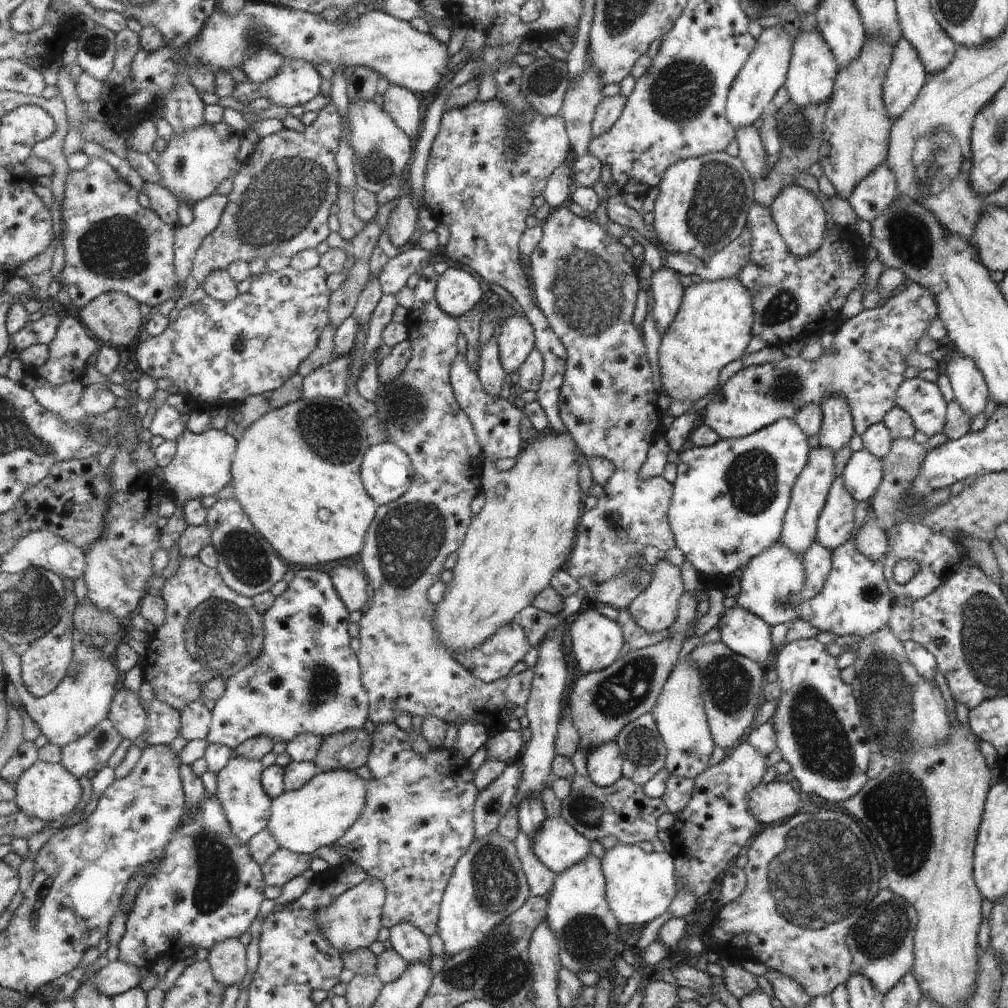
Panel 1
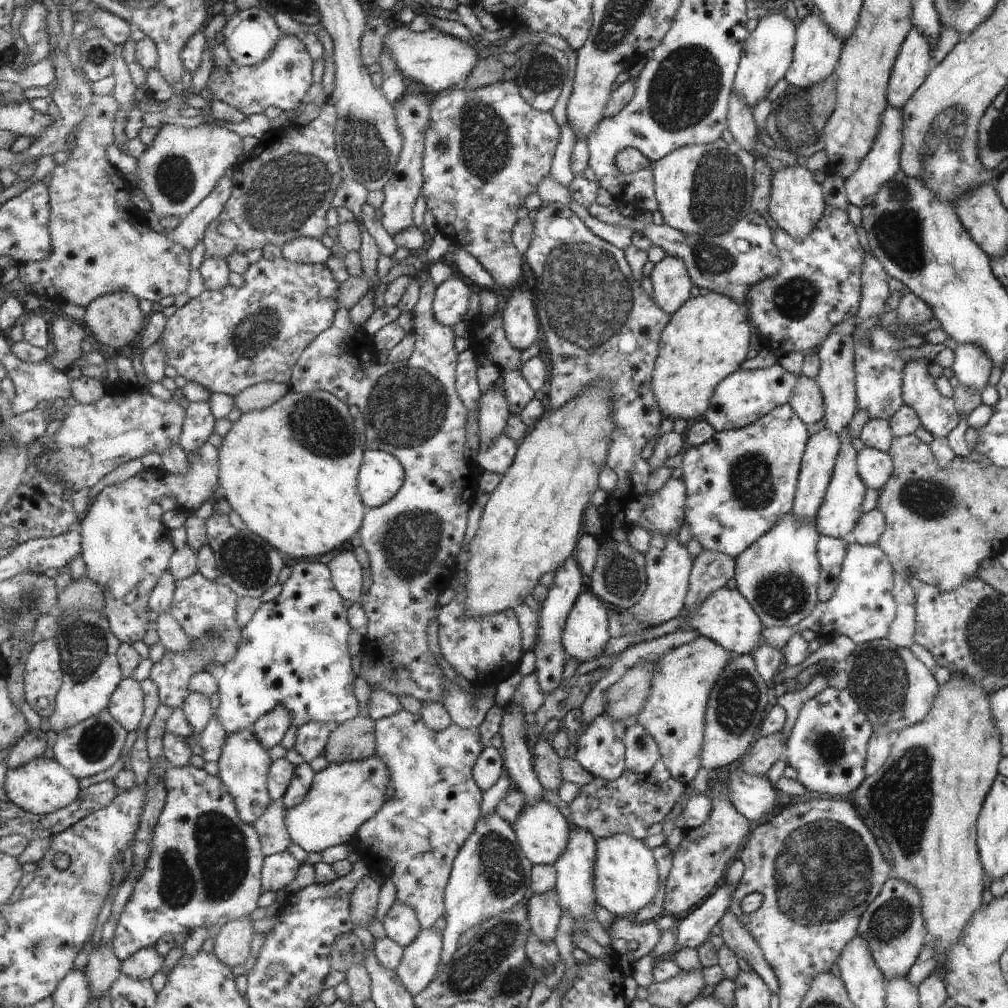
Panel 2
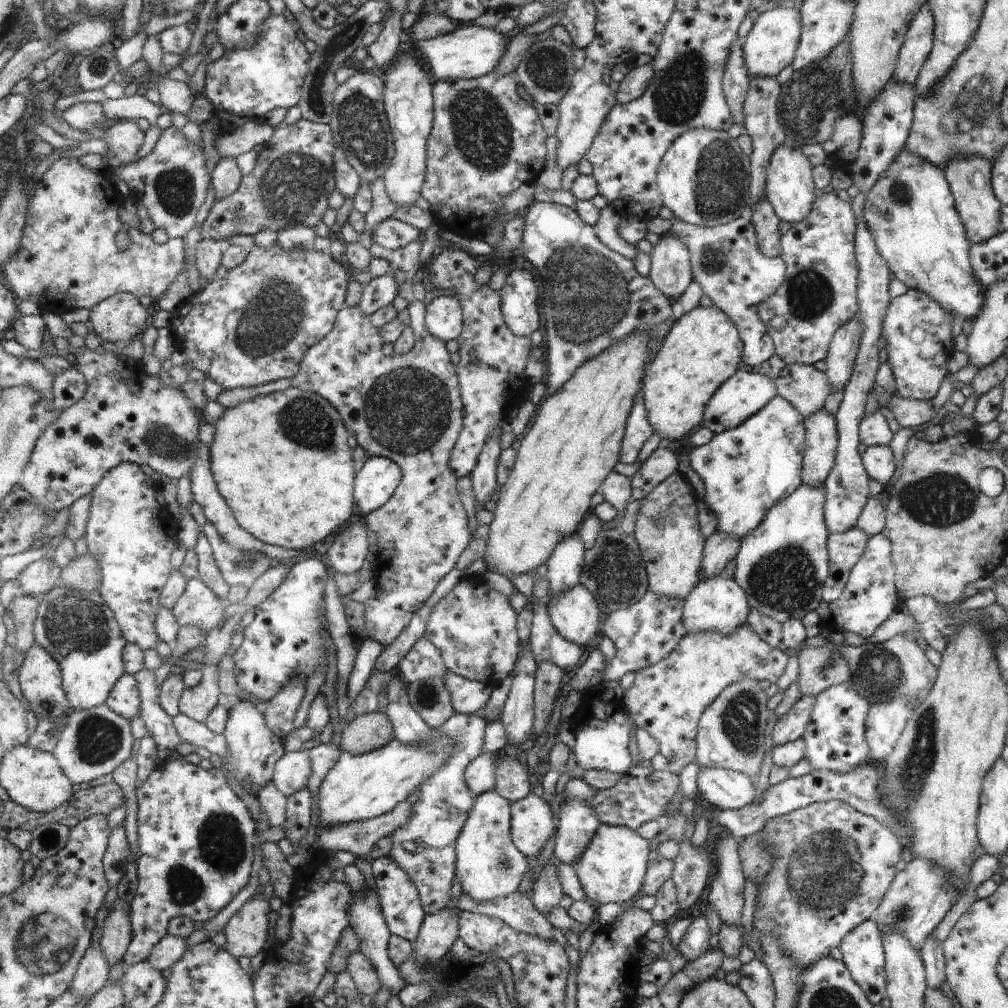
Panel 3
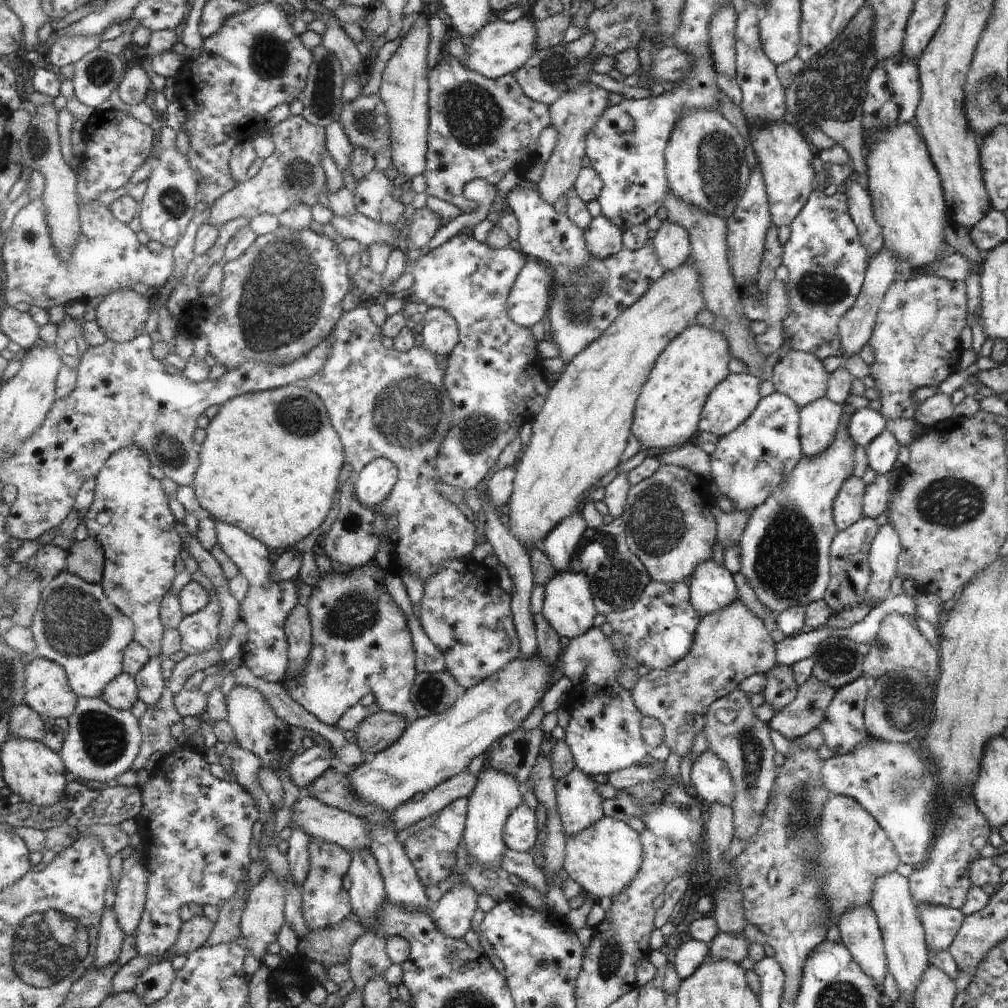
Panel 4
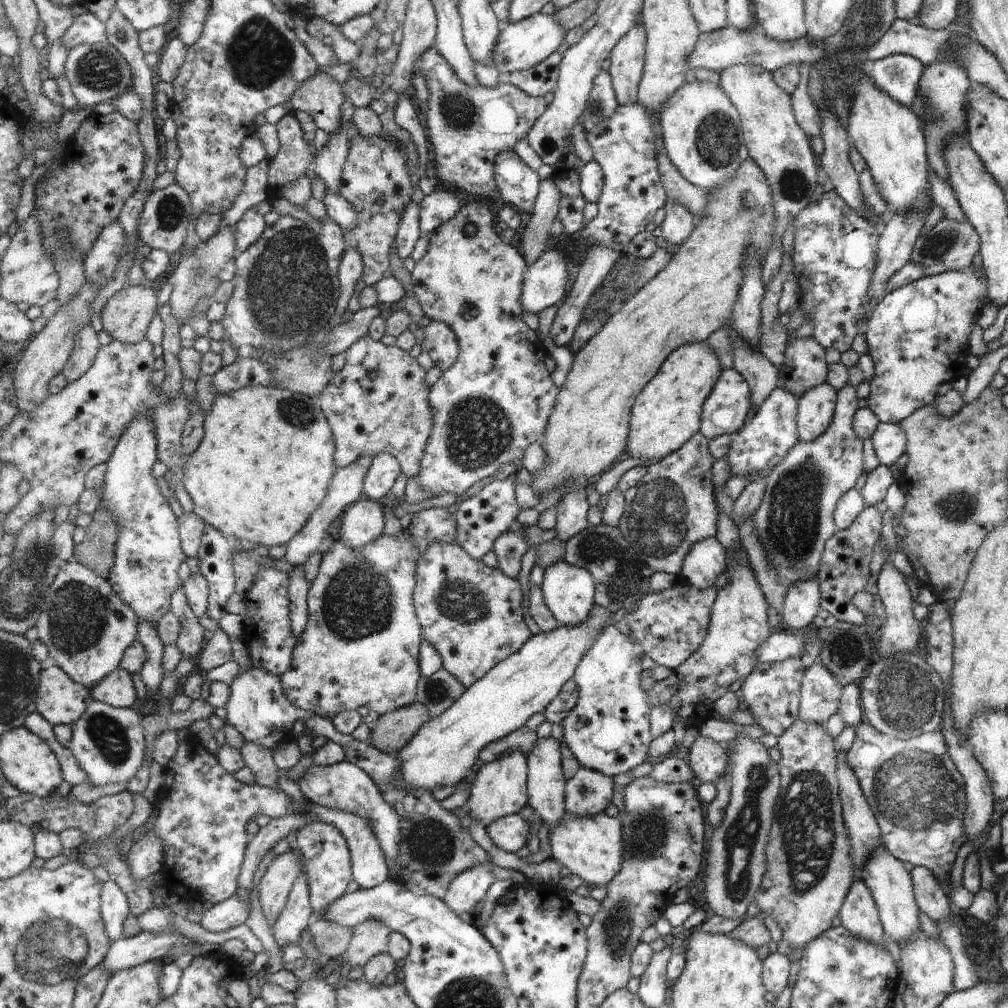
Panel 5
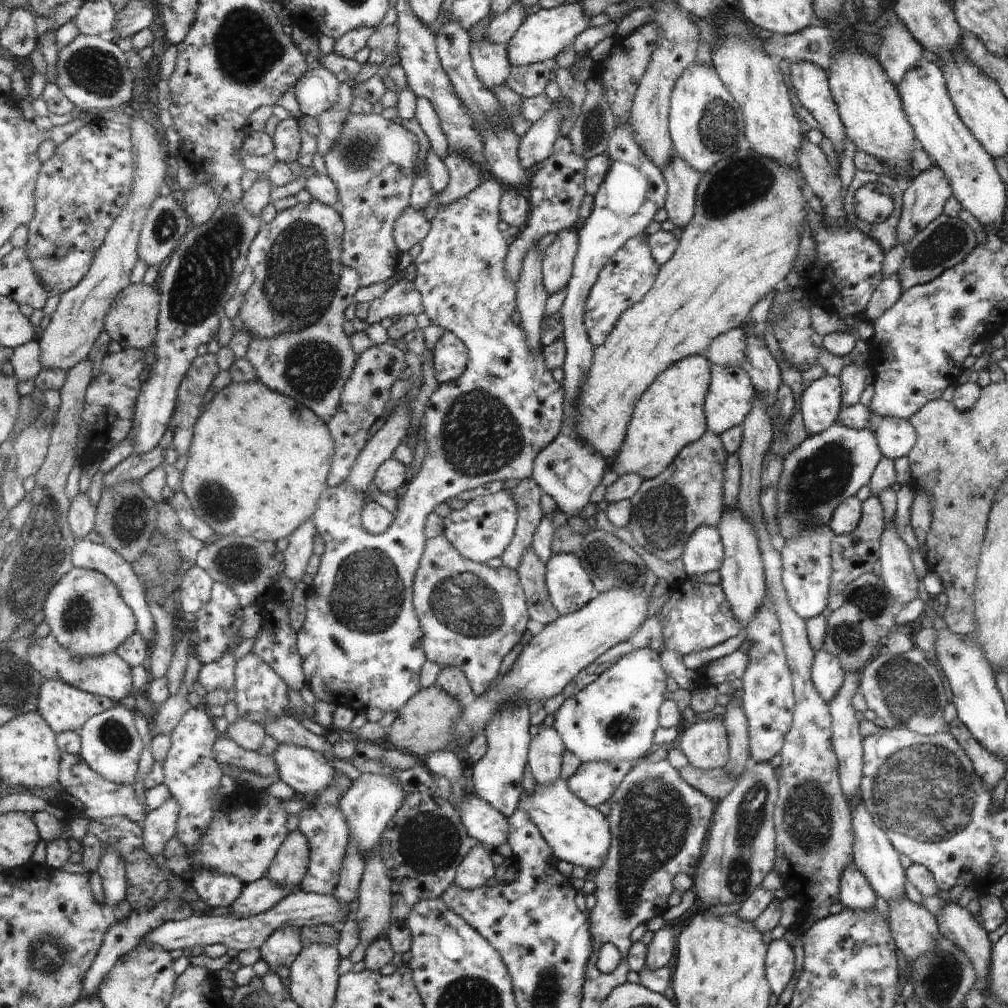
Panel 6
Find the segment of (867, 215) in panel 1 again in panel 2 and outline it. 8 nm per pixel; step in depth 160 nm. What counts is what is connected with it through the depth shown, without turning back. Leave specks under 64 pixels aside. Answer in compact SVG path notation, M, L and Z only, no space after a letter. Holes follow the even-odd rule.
M885 106L880 117L880 128L876 139L873 140L865 159L859 164L856 172L844 180L843 189L846 200L853 206L863 209L876 197L880 187L885 185L899 171L899 154L902 144L902 111L890 106Z

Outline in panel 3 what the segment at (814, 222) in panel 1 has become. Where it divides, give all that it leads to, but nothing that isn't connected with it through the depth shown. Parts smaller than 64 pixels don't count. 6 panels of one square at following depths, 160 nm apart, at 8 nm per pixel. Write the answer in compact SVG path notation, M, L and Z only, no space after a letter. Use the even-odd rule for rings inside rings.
M791 141L781 143L772 152L767 168L767 182L764 184L764 197L772 206L775 216L789 224L799 222L809 214L815 198L815 188L811 179L812 166L805 155Z

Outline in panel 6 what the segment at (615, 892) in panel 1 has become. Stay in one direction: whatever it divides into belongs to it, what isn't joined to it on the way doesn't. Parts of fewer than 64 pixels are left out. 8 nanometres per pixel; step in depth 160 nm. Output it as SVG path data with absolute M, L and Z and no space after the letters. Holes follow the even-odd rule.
M563 777L547 786L536 783L532 794L523 794L520 808L528 812L532 821L540 828L558 861L564 860L574 866L581 866L589 876L604 866L614 835L611 821L598 807L589 806L581 800Z

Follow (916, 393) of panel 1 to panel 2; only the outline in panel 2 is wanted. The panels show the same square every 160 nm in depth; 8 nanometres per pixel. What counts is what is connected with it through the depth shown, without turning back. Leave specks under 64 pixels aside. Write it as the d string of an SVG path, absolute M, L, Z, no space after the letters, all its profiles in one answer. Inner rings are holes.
M923 359L906 362L903 366L903 372L901 372L900 392L903 404L913 408L913 412L919 418L920 426L934 439L946 437L957 426L959 418L956 409L953 408L952 400L944 398L937 392L934 379L927 373L927 367L930 363Z

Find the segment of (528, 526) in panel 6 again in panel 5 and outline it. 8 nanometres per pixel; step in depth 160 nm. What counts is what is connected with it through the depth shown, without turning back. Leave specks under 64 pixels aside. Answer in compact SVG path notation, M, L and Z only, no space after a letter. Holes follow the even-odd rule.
M515 522L514 529L507 531L503 536L499 536L495 540L493 551L497 567L501 569L507 576L514 579L521 574L521 558L527 554L530 544L526 535L526 528Z

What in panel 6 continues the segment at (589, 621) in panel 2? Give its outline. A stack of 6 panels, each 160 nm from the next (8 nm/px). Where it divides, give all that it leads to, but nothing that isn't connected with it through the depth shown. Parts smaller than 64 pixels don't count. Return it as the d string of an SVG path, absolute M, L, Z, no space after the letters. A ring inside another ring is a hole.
M575 553L553 554L546 565L548 591L562 615L580 611L599 596L592 577Z

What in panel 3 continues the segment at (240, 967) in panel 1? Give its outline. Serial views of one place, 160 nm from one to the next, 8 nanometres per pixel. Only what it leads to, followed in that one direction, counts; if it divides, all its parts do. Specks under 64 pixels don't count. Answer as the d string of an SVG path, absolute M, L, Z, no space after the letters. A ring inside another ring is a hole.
M262 895L249 899L229 919L223 933L226 936L224 947L238 959L257 956L266 951L265 944L271 932L271 902Z

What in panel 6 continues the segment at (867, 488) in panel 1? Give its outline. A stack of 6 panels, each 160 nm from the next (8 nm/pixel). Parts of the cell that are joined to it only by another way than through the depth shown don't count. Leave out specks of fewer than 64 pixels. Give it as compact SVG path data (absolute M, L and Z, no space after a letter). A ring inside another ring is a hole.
M883 417L874 435L882 456L891 460L906 456L916 441L913 425L895 417Z

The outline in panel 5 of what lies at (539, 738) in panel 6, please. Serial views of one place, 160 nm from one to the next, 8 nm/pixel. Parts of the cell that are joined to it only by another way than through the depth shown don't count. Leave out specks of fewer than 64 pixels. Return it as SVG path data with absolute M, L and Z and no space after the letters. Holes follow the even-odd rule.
M552 737L540 738L528 754L529 804L543 818L549 832L554 831L564 819L566 811L566 782L562 765L562 742Z

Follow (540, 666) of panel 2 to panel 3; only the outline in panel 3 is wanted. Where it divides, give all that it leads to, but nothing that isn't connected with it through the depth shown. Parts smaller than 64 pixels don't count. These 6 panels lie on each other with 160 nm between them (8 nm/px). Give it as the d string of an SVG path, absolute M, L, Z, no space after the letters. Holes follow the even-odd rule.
M578 532L566 536L553 549L552 558L546 564L546 577L552 588L551 597L581 584L586 551Z

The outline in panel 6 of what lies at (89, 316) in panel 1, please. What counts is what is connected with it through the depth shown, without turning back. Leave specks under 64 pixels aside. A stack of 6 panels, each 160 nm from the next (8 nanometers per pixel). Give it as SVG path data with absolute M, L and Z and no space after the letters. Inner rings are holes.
M147 283L130 284L115 299L106 318L105 330L123 349L148 350L156 343L159 327L159 292Z

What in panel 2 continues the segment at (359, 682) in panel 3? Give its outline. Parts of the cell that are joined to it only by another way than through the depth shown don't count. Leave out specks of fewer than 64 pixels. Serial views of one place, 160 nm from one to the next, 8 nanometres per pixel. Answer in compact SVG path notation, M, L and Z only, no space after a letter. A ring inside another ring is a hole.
M301 562L292 567L292 573L282 586L282 593L273 601L263 603L261 608L257 610L257 613L253 616L253 619L244 627L243 639L241 640L239 651L236 652L235 659L230 659L227 664L224 665L222 672L219 675L218 682L220 683L220 706L217 710L213 709L211 706L211 698L205 694L200 694L197 692L191 692L188 700L185 700L185 705L181 709L186 715L187 721L191 724L194 729L194 734L199 738L199 736L205 731L205 728L210 724L210 721L217 714L220 719L221 724L224 725L226 734L229 736L238 731L244 731L245 729L252 729L254 725L260 721L262 717L268 715L269 712L276 711L276 708L284 705L292 717L292 726L298 729L304 727L308 723L313 721L320 721L326 725L332 732L341 724L348 723L351 720L357 719L361 712L359 710L359 700L355 698L353 694L353 683L357 676L353 676L351 672L351 652L349 652L349 632L351 632L351 626L347 622L347 610L343 608L343 600L341 594L337 591L336 585L334 584L332 578L332 570L329 566L323 564L323 562Z

